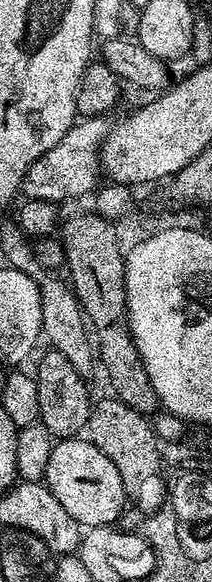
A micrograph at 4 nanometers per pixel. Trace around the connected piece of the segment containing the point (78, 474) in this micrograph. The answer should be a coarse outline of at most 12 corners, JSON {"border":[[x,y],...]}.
{"border":[[81,436],[55,440],[44,484],[86,529],[128,505],[116,463]]}

